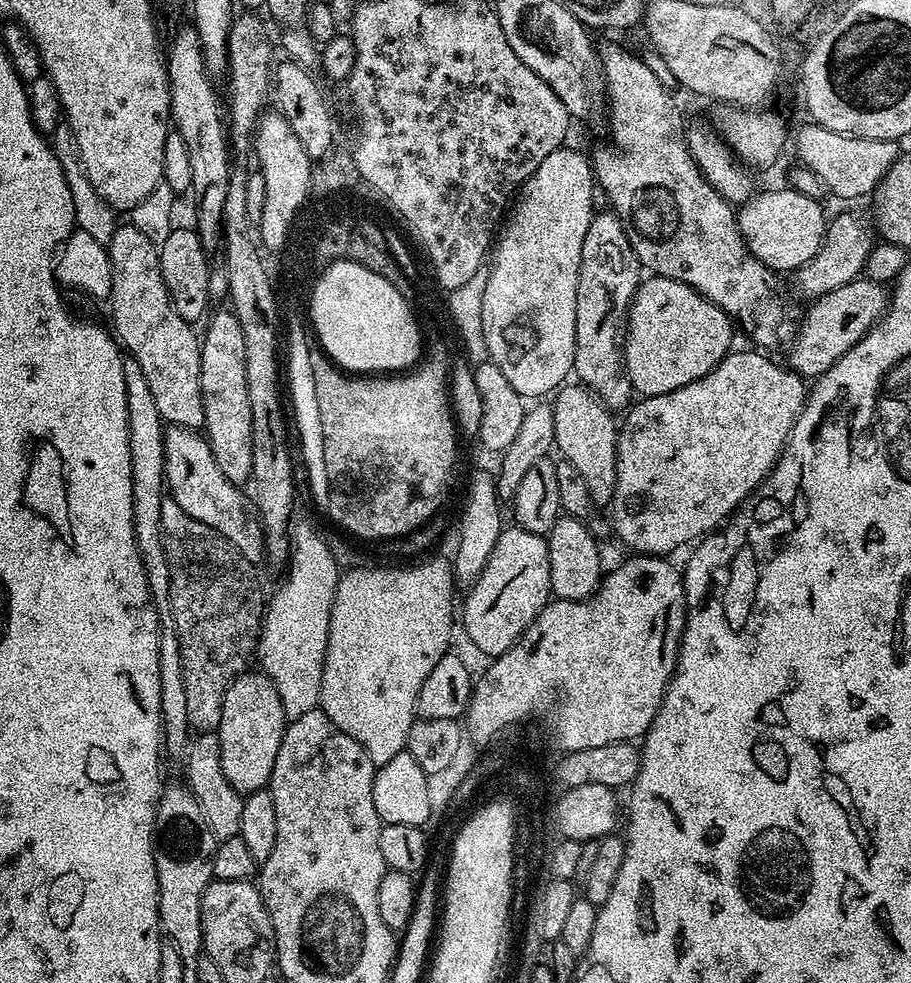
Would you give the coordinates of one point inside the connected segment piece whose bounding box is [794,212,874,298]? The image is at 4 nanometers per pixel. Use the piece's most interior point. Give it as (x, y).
(847, 240)

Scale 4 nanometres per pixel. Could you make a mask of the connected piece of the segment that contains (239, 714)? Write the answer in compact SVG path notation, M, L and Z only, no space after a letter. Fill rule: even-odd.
M246 670L226 690L226 698L222 702L222 718L218 729L221 746L221 766L226 780L234 790L241 794L262 792L268 788L268 780L274 770L274 758L278 758L278 746L282 746L282 734L286 727L282 702L278 690L271 678L260 670Z

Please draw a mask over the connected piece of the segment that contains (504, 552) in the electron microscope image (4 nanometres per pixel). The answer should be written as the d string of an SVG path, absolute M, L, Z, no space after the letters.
M519 526L505 527L501 531L498 542L494 542L494 550L490 554L490 562L468 589L468 598L464 602L464 619L462 625L470 634L470 639L489 658L502 655L516 645L521 634L534 622L534 618L550 603L552 587L550 586L550 554L548 542L544 536L534 534Z

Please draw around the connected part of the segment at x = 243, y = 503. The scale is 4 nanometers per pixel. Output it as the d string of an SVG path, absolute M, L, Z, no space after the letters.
M171 425L165 429L164 434L164 476L171 499L178 502L178 506L188 517L222 534L234 547L240 551L242 556L252 565L259 565L265 559L264 550L264 528L261 525L260 513L256 508L255 501L243 493L244 490L234 483L230 483L222 470L219 469L217 460L213 456L212 447L207 439L195 429L180 428Z

